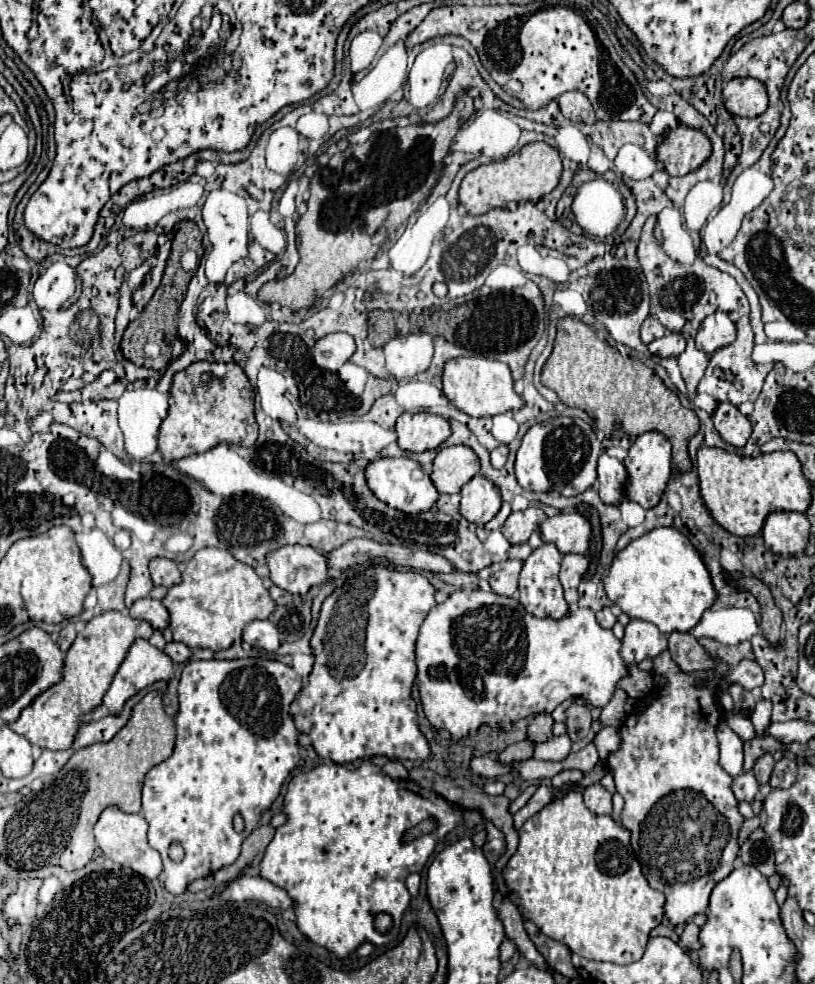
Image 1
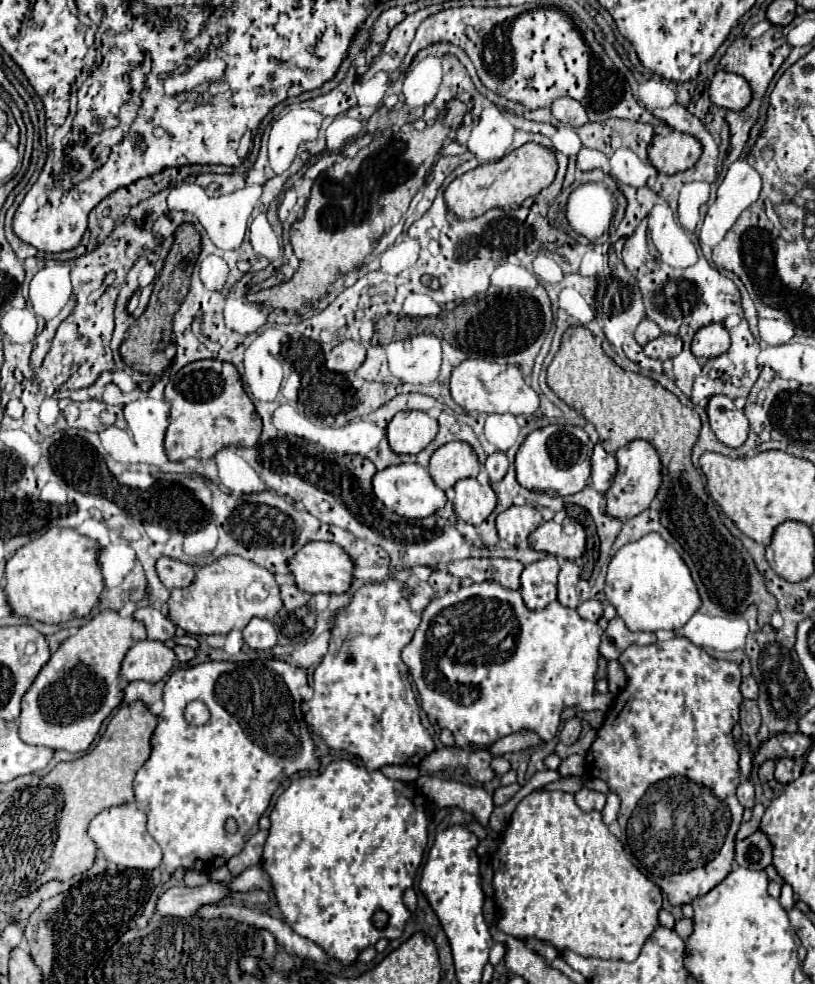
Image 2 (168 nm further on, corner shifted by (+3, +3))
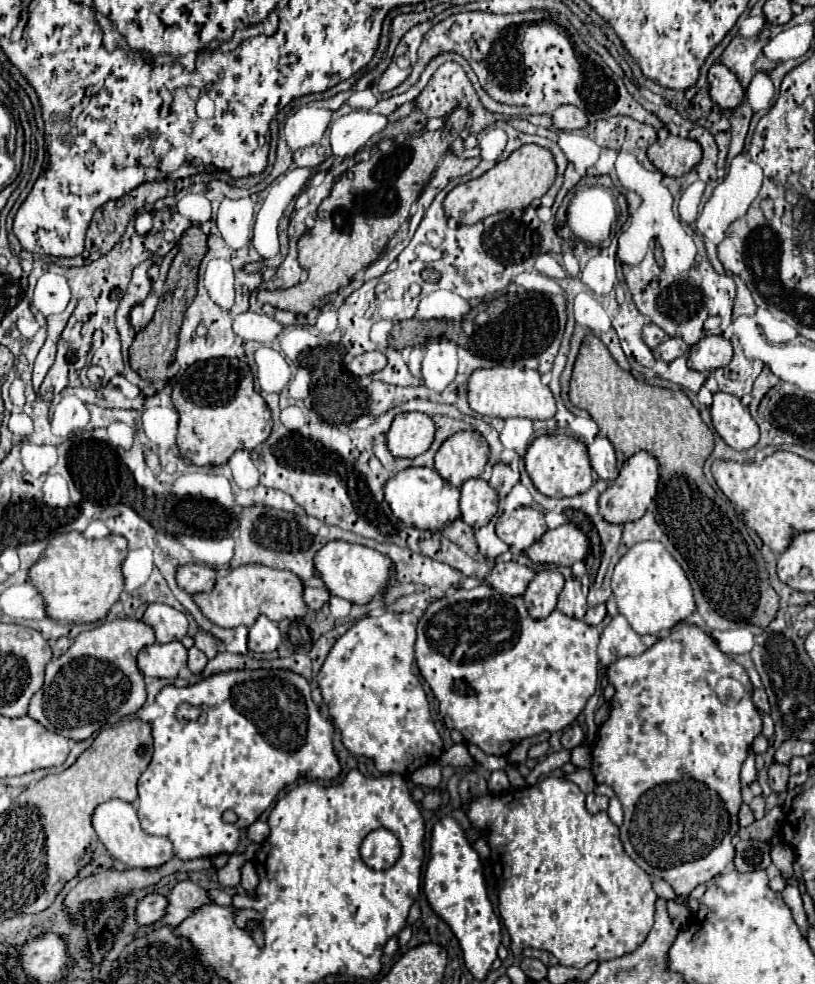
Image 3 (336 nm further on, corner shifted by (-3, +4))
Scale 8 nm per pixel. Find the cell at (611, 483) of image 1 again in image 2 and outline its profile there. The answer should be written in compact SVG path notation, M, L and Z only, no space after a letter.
M598 443L592 453L592 485L598 493L606 493L616 475L616 457L606 453Z

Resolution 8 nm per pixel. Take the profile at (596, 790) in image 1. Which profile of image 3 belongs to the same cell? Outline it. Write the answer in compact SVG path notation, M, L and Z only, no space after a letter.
M588 794L586 796L586 810L590 812L590 814L598 814L598 812L602 812L602 810L606 810L608 808L608 798L606 796L598 796L598 794Z

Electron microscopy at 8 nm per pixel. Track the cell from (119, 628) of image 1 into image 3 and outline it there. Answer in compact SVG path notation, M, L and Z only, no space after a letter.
M134 618L104 622L92 630L82 632L66 650L66 654L62 654L60 658L52 658L46 666L46 682L32 696L28 716L34 716L34 720L42 722L48 730L58 732L70 740L86 740L94 732L118 724L124 716L134 714L146 702L146 684L142 672L136 666L136 656L144 646L150 646L154 642L154 630Z

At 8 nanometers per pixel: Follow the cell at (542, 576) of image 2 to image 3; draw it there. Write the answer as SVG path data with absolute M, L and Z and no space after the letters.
M544 570L536 574L536 578L528 584L524 594L526 608L534 620L542 620L550 616L556 608L558 594L564 588L564 576L558 570Z

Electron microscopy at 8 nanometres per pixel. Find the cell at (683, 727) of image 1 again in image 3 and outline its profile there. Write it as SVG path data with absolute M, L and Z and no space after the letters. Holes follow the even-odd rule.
M678 622L666 636L662 636L652 648L648 648L644 654L640 656L626 656L622 660L616 660L614 664L608 666L608 678L610 678L610 684L614 686L614 698L612 698L612 710L610 710L610 716L608 720L600 726L598 730L598 736L592 744L592 758L594 758L594 764L592 764L592 774L594 774L594 780L598 784L608 784L614 788L618 800L622 802L622 808L624 808L624 824L620 826L620 840L624 844L624 850L626 854L644 870L648 872L650 876L656 876L656 878L662 878L666 880L674 892L678 896L688 896L696 886L712 880L718 872L722 872L728 862L734 860L734 846L732 846L732 838L738 830L738 808L742 804L742 796L740 796L740 766L742 762L746 760L746 754L748 754L748 748L752 744L752 740L762 732L762 716L760 712L754 708L752 704L752 684L750 684L750 678L746 674L746 670L736 664L732 658L728 658L724 652L720 652L720 648L716 646L714 638L708 638L710 634L706 630L702 630L700 626L696 624L690 624L690 622ZM722 676L730 676L730 678L740 678L740 682L744 684L744 698L742 698L742 708L728 708L724 706L718 696L716 696L716 682L722 678ZM680 780L694 780L696 784L668 784L668 782L680 782Z

